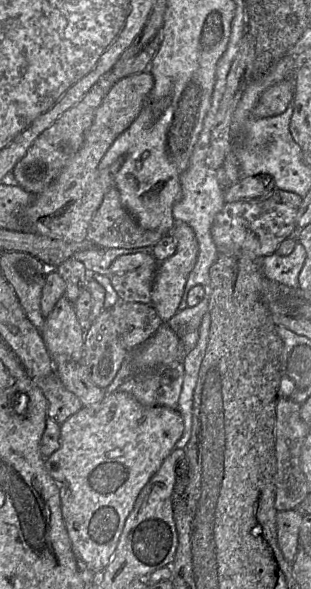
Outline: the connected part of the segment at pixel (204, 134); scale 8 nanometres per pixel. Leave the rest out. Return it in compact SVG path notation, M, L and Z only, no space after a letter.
M216 78L210 110L208 111L204 119L204 126L200 133L199 139L195 145L194 151L190 158L189 165L185 172L181 175L180 182L182 188L182 196L173 207L173 218L175 219L175 222L187 223L193 229L199 244L197 261L193 270L189 274L184 288L184 292L189 292L195 285L203 285L209 287L209 270L218 257L217 247L212 237L211 230L216 215L223 209L226 204L226 190L221 186L218 181L217 170L211 169L207 166L206 158L210 149L214 119L218 112L220 102L223 98L225 88L225 80Z

